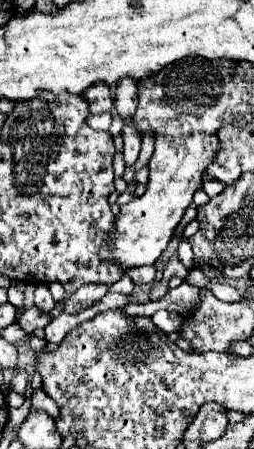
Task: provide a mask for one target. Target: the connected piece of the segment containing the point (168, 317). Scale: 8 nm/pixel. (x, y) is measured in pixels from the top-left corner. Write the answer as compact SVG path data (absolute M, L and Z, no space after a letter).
M168 310L156 312L156 314L152 316L152 320L154 320L154 324L160 326L160 330L164 330L166 334L176 332L176 330L184 324L184 318L182 318L180 314L176 314L176 312L168 312Z

